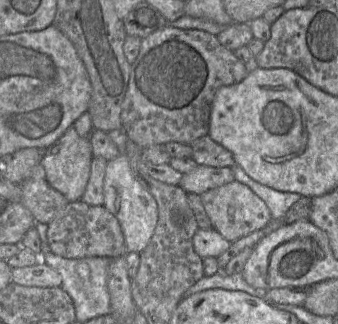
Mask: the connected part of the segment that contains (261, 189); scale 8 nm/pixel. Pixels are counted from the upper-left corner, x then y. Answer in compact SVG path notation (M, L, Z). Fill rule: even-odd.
M236 163L230 168L233 170L236 181L248 186L268 205L273 219L284 216L291 206L302 197L299 193L282 192L259 183L247 175Z

